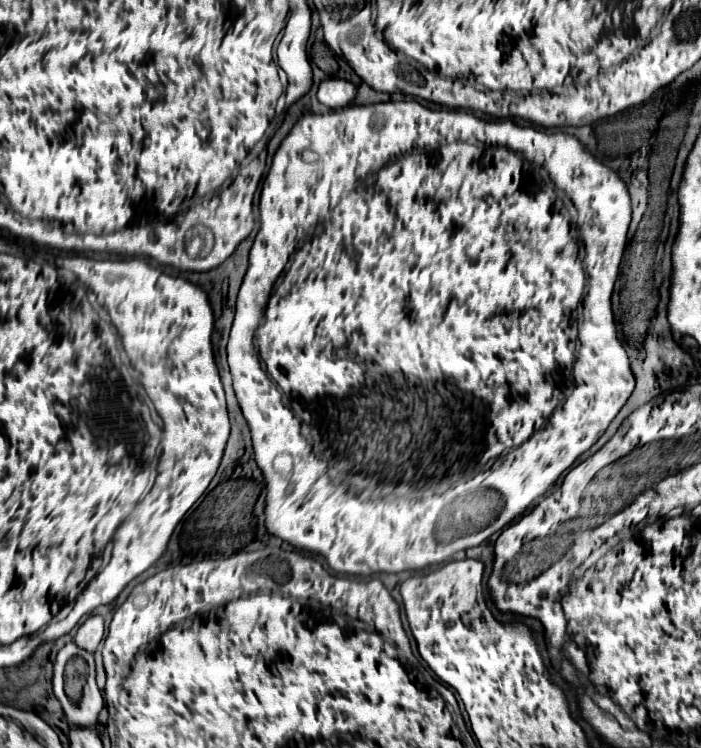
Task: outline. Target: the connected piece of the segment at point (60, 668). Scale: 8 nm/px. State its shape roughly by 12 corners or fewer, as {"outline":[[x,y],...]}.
{"outline":[[72,642],[52,684],[70,726],[96,726],[104,698],[92,652]]}

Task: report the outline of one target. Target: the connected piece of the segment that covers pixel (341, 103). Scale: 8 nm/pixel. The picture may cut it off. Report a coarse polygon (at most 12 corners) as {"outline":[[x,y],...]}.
{"outline":[[326,78],[318,100],[340,110],[350,106],[358,90],[342,78]]}

